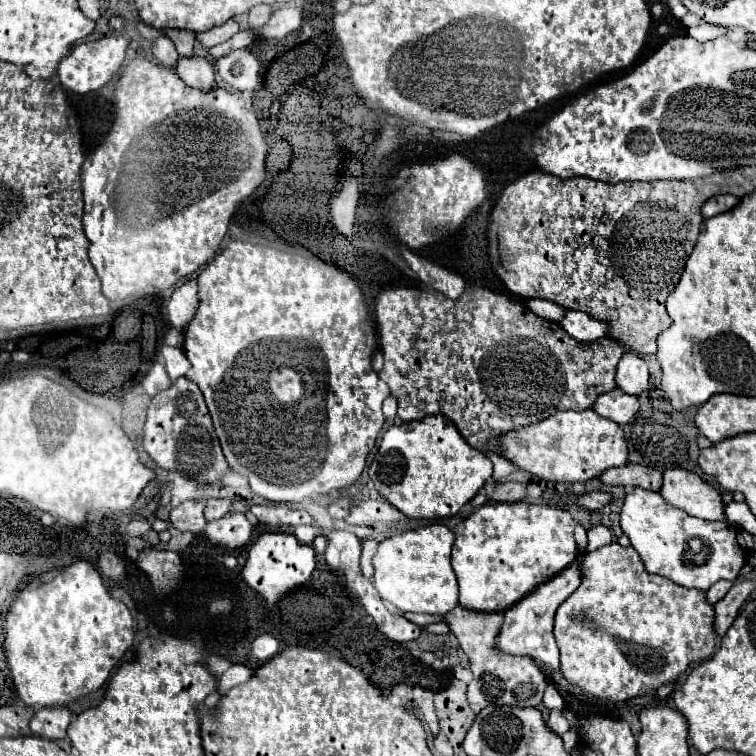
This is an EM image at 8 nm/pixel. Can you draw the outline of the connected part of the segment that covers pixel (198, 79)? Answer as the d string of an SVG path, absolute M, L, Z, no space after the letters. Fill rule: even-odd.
M182 56L182 60L178 60L178 72L176 74L190 88L210 90L216 84L212 64L202 56Z

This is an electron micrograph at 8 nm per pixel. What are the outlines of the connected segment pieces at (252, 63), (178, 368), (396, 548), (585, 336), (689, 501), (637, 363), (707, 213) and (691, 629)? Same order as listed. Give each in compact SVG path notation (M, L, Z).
M246 48L234 50L218 60L220 76L236 90L256 90L262 82L260 60Z
M162 346L160 356L164 358L164 366L166 366L166 372L168 372L170 380L176 380L176 378L184 376L190 368L190 362L186 360L186 354L182 352L182 348Z
M428 524L378 542L372 556L374 586L382 598L402 612L444 615L458 604L458 582L450 566L454 532L444 524Z
M566 310L560 326L578 342L594 342L598 338L604 338L608 330L608 326L600 324L600 320L594 320L592 316L576 310Z
M668 468L660 490L664 500L704 520L726 520L722 492L710 486L702 476L684 468Z
M626 352L618 362L616 384L626 394L634 394L634 396L640 394L642 390L646 390L648 388L648 366L646 366L646 362L638 354Z
M732 194L714 196L714 198L710 198L710 200L702 206L702 216L704 216L704 218L712 218L712 216L718 216L718 214L724 214L724 212L732 210L738 202L740 202L740 198L738 198L738 196L732 196Z
M612 542L594 552L586 552L580 570L580 588L556 610L554 638L560 650L562 678L582 688L592 698L626 702L636 696L654 694L658 686L676 680L690 664L706 660L716 652L716 634L712 628L714 606L706 602L706 594L648 574L632 546L622 548L618 542Z

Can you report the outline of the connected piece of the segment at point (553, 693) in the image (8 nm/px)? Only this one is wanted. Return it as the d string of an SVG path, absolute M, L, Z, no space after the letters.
M548 684L546 692L544 692L544 706L546 706L548 710L554 710L554 708L564 710L564 700L562 700L562 696L558 694L558 690L556 690L554 684Z

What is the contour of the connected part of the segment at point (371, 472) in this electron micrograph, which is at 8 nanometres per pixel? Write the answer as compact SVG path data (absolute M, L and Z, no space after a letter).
M430 416L420 422L388 428L368 468L368 476L378 494L408 518L438 520L454 516L478 494L492 476L492 460L482 450L466 444L450 420Z

